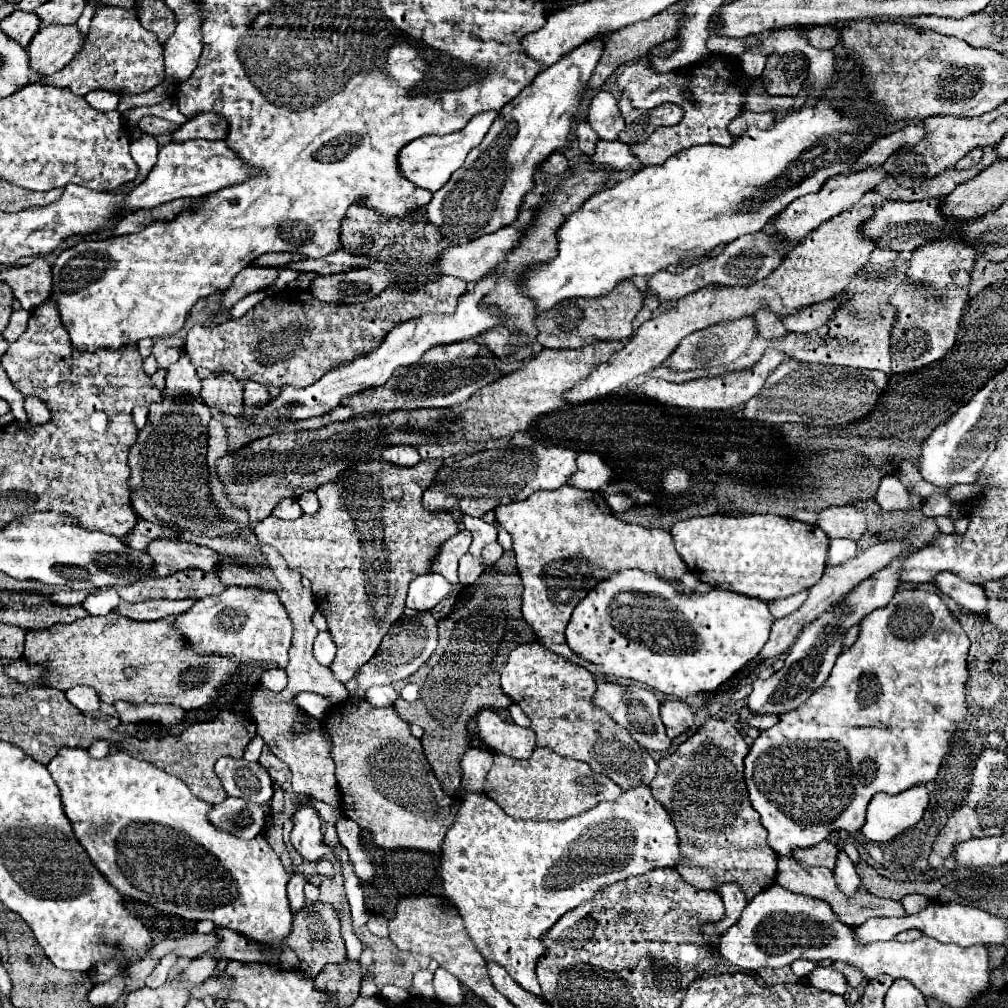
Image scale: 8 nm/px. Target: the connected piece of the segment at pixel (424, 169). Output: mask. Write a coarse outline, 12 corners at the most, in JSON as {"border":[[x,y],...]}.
{"border":[[498,113],[456,133],[420,137],[400,151],[402,173],[438,191],[480,145]]}

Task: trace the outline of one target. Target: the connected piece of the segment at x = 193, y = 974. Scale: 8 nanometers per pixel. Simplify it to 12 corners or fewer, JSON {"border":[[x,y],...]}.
{"border":[[212,953],[190,961],[186,975],[202,983],[214,973],[218,957]]}

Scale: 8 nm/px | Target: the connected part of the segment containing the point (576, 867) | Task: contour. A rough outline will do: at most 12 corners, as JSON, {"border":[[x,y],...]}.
{"border":[[646,785],[562,821],[464,797],[442,883],[486,961],[542,997],[544,933],[680,861]]}

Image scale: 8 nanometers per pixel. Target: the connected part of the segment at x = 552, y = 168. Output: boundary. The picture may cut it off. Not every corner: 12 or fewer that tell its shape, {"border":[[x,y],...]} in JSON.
{"border":[[552,153],[544,163],[546,173],[566,173],[568,159],[562,153]]}

